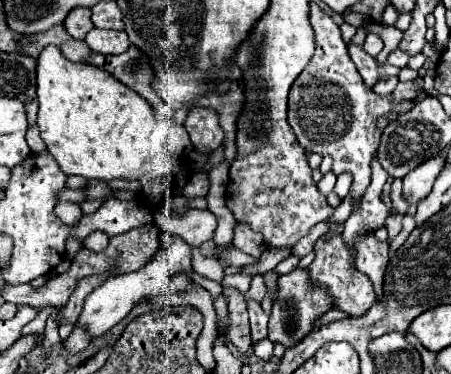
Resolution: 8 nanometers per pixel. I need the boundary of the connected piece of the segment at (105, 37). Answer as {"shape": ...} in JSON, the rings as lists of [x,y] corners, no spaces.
{"shape":[[[92,29],[84,41],[94,53],[102,55],[120,55],[130,47],[128,35],[114,29]]]}

